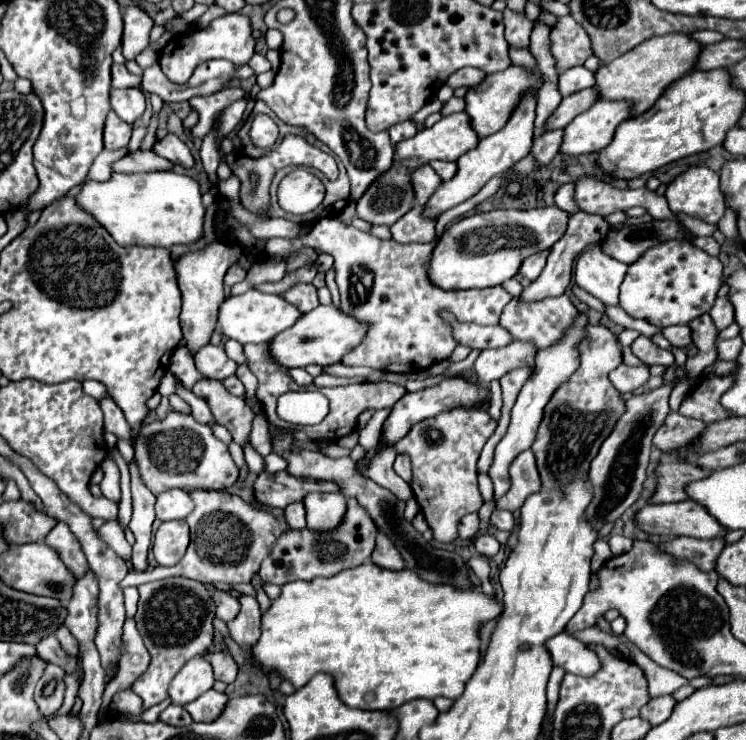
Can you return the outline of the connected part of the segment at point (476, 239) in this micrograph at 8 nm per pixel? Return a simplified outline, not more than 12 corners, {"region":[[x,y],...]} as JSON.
{"region":[[557,206],[493,210],[445,230],[433,284],[489,288],[567,230]]}

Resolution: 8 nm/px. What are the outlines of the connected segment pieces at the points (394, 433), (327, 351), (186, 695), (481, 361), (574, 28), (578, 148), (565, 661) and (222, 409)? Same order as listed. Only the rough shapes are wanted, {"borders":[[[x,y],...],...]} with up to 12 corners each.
{"borders":[[[461,376],[405,394],[383,424],[389,444],[419,420],[475,408],[489,390]],[[317,306],[271,342],[287,368],[341,362],[369,324]],[[191,658],[169,684],[171,704],[189,704],[213,686],[211,664]],[[513,340],[483,350],[475,372],[483,384],[515,368],[533,370],[535,344]],[[571,16],[551,26],[559,74],[591,56],[589,36]],[[599,100],[565,128],[561,152],[603,150],[633,116],[631,102]],[[567,632],[545,642],[553,666],[579,676],[599,670],[599,656]],[[199,380],[193,394],[237,444],[249,440],[255,414],[219,380]]]}

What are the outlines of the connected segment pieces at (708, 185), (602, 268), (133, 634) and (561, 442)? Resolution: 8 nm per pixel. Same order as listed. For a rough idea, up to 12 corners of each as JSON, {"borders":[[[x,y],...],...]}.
{"borders":[[[691,166],[665,190],[673,212],[717,224],[719,174]],[[601,242],[575,260],[575,282],[609,306],[627,264]],[[135,618],[125,620],[127,654],[117,678],[105,686],[99,722],[113,694],[131,688],[147,670],[147,652]],[[585,326],[579,368],[533,442],[543,488],[587,472],[625,402],[617,336]]]}

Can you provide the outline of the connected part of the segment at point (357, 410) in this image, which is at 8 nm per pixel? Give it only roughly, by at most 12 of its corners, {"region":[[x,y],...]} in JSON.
{"region":[[389,382],[319,388],[331,412],[305,426],[313,440],[353,432],[365,408],[391,408],[407,390]]}

